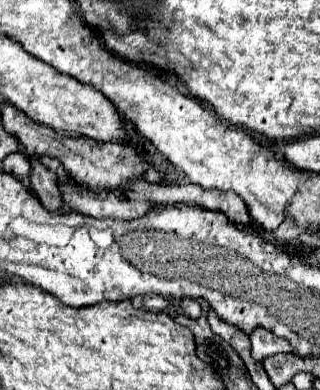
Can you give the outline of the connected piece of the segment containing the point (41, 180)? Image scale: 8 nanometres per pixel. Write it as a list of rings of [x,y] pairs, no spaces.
[[[31,159],[31,165],[33,165],[33,171],[31,171],[31,177],[29,177],[29,187],[39,197],[39,201],[45,205],[45,209],[49,209],[49,211],[69,209],[67,203],[63,201],[59,187],[57,187],[57,175],[51,173],[49,169],[45,169],[41,165],[41,161]]]

